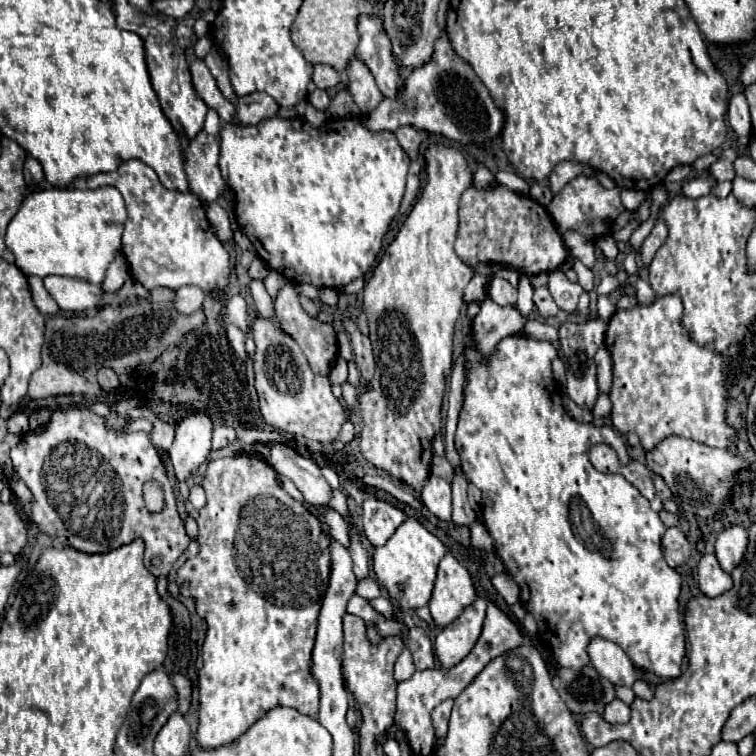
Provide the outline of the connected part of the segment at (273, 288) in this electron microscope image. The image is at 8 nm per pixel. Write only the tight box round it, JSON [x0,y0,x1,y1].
[263,271,287,297]

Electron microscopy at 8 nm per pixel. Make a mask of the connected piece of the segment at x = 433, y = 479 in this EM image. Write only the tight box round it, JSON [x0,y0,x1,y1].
[421,475,451,521]

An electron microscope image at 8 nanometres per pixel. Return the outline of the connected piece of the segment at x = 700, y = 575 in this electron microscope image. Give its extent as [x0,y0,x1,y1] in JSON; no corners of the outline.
[697,555,733,597]

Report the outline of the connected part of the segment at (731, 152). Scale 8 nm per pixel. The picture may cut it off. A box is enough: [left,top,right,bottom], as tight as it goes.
[711,147,739,181]

